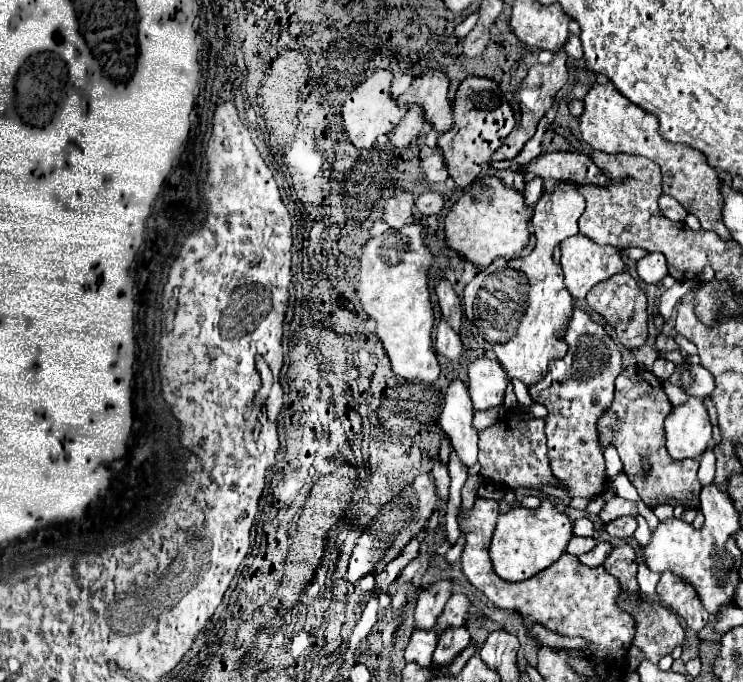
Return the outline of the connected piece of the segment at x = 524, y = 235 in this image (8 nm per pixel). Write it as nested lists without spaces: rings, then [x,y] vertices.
[[[482,177],[464,189],[462,197],[444,217],[444,233],[448,249],[474,263],[478,269],[488,267],[494,259],[514,259],[530,239],[530,217],[534,209],[526,207],[522,193],[504,187],[496,177]]]

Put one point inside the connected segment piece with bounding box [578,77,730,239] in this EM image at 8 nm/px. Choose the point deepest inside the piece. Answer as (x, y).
(610, 123)

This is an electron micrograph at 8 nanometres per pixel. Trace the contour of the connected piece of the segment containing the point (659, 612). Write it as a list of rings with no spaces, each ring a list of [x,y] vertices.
[[[620,591],[618,607],[622,607],[622,611],[628,611],[628,615],[632,615],[634,627],[636,627],[632,647],[640,649],[644,659],[648,659],[652,663],[658,663],[664,655],[670,655],[676,645],[684,645],[684,629],[682,629],[680,621],[676,619],[676,613],[672,613],[664,605],[652,603],[646,597],[630,599],[630,595],[624,595],[624,591]]]

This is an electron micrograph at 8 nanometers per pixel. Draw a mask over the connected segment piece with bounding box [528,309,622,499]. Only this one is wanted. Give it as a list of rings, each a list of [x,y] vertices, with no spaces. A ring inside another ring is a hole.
[[[574,309],[564,339],[568,343],[566,357],[554,359],[548,375],[540,383],[528,387],[528,391],[536,403],[548,409],[546,439],[552,475],[564,485],[562,491],[566,497],[592,499],[604,493],[608,485],[596,423],[612,403],[614,379],[622,371],[620,351],[604,327],[592,321],[582,309]]]

